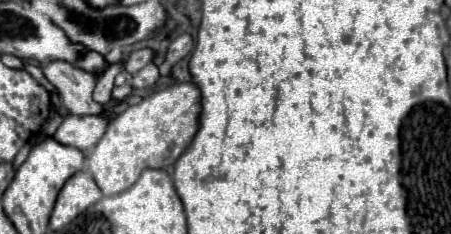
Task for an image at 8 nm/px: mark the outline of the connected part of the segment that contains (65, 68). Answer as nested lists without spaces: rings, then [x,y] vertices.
[[[50,61],[42,65],[46,79],[60,91],[64,107],[70,115],[98,115],[104,107],[92,99],[94,85],[100,75],[84,71],[68,61]]]

